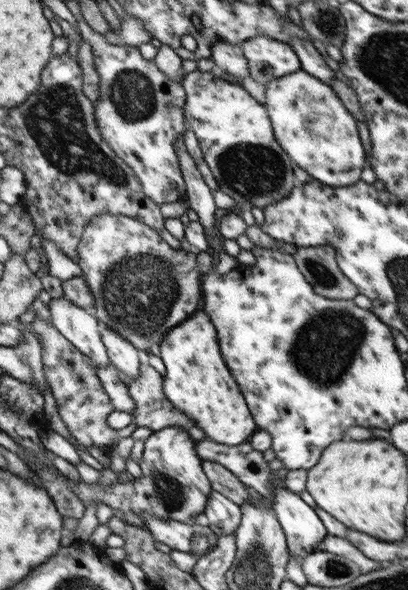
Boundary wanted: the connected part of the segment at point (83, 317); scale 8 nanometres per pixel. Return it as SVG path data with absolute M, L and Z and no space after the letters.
M66 296L51 299L47 306L53 326L78 351L87 355L96 367L110 363L107 349L101 340L101 326L96 317L72 303Z

